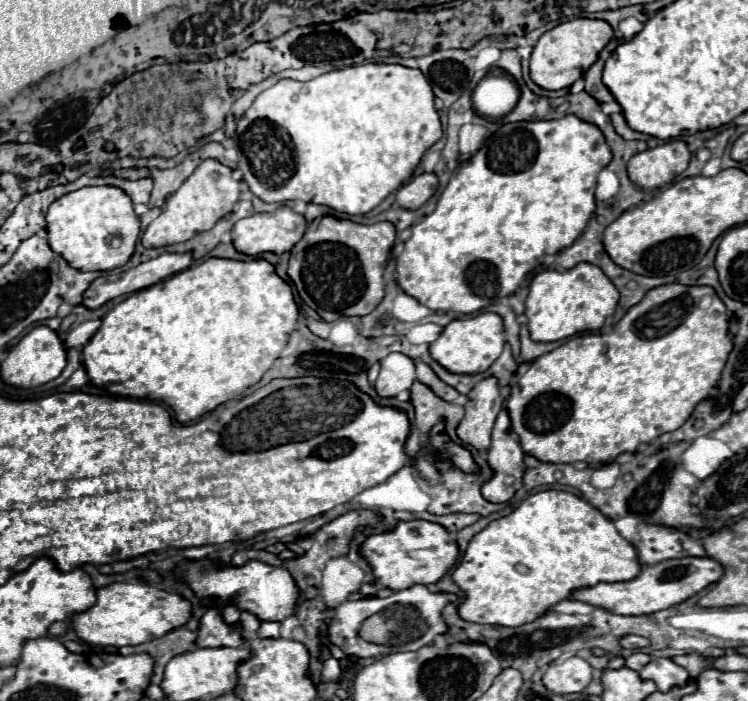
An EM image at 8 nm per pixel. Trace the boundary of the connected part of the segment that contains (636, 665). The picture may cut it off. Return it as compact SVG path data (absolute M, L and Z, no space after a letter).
M638 651L638 653L632 653L632 655L628 655L626 659L630 659L630 669L634 669L634 671L640 671L652 657L648 655L648 653L642 653L642 651Z

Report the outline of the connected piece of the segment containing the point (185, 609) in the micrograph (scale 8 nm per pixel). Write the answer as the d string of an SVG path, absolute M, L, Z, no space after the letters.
M110 583L96 589L96 603L86 611L68 617L68 623L76 635L90 645L124 647L158 639L168 631L182 627L188 619L190 603L174 593L160 591L146 583Z

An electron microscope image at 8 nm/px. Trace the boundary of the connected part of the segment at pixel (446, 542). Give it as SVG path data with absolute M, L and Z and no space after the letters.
M412 519L400 521L392 531L368 535L360 545L358 553L372 567L376 585L400 591L418 583L432 585L442 579L458 559L458 543L454 535L448 533L442 525L424 519Z

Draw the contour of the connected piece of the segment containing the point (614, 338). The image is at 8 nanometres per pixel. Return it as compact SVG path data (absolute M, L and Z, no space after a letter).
M680 283L654 287L644 295L644 299L640 303L636 303L634 307L630 307L626 311L626 315L612 327L610 333L576 335L576 337L568 339L566 343L562 343L558 349L550 351L548 355L542 355L540 359L532 361L530 369L524 375L520 375L518 381L512 385L512 393L510 393L510 399L506 403L510 419L512 419L512 431L518 433L524 453L534 455L536 459L546 461L546 463L578 463L578 461L584 461L588 465L596 465L596 463L614 461L620 453L636 451L638 443L650 443L652 439L660 437L662 433L668 433L668 431L682 427L686 423L686 419L692 415L694 407L702 399L708 397L712 387L716 387L730 351L732 351L732 337L730 337L730 331L728 331L726 305L722 303L722 299L716 295L716 291L712 287L706 287L706 285L688 287L688 285L680 285Z

